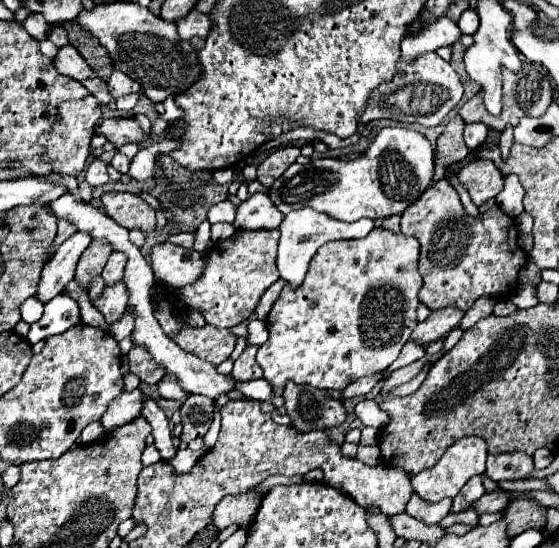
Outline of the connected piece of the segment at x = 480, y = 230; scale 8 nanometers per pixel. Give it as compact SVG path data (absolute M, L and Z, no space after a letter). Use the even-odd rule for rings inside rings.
M446 179L432 183L426 193L422 193L420 199L402 213L402 233L420 241L420 275L424 279L420 301L430 311L438 311L444 307L458 307L460 311L468 311L480 297L502 297L504 293L508 297L512 291L516 293L518 273L528 261L528 255L516 243L516 221L498 205L490 207L488 213L482 213L478 217L466 215L456 189Z

